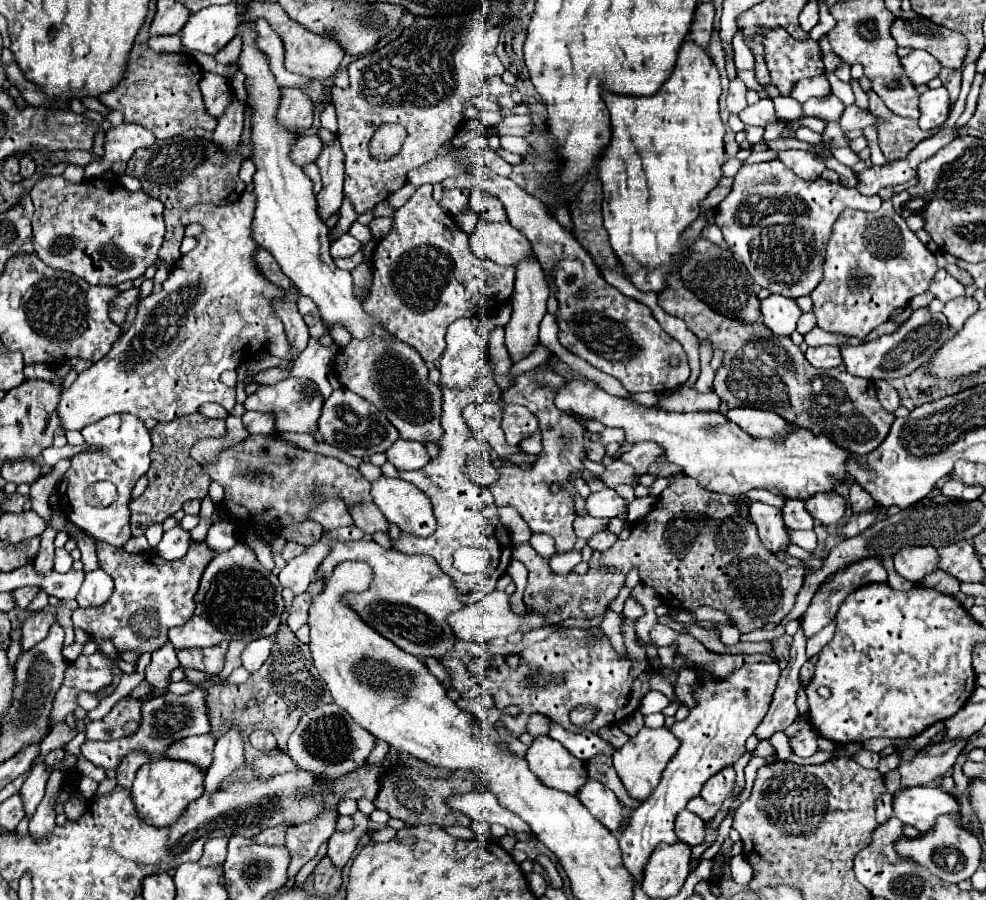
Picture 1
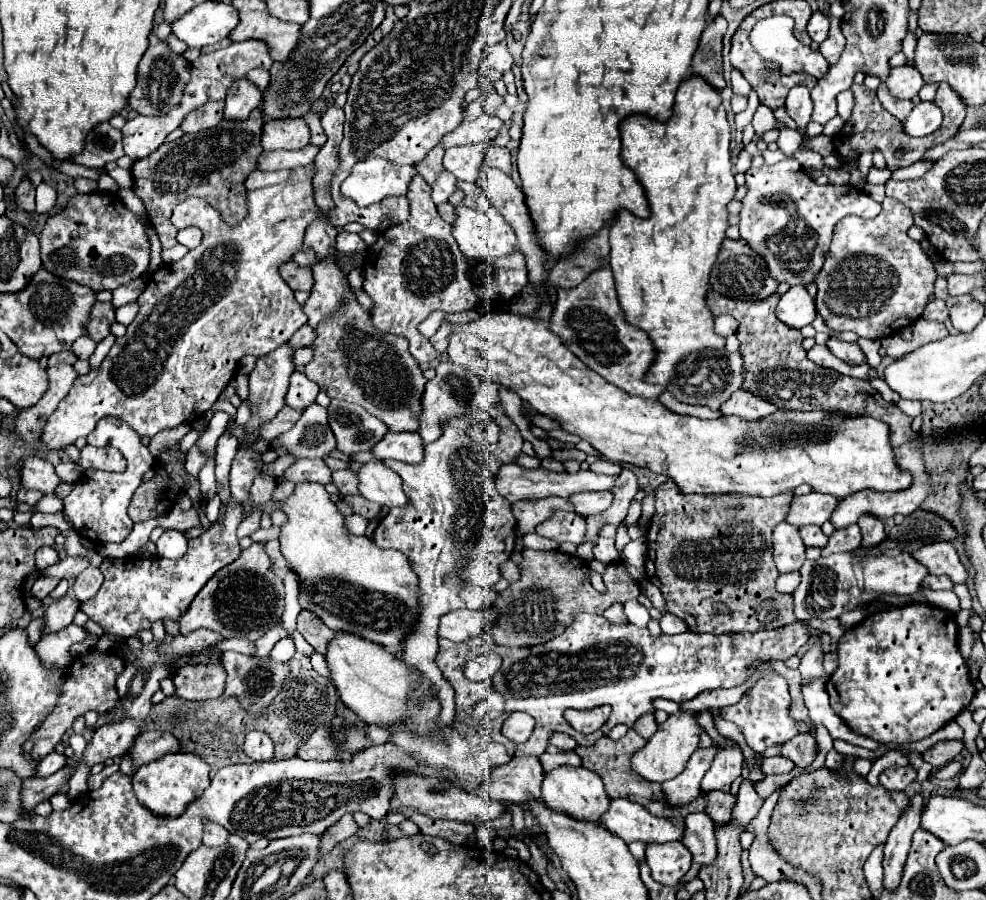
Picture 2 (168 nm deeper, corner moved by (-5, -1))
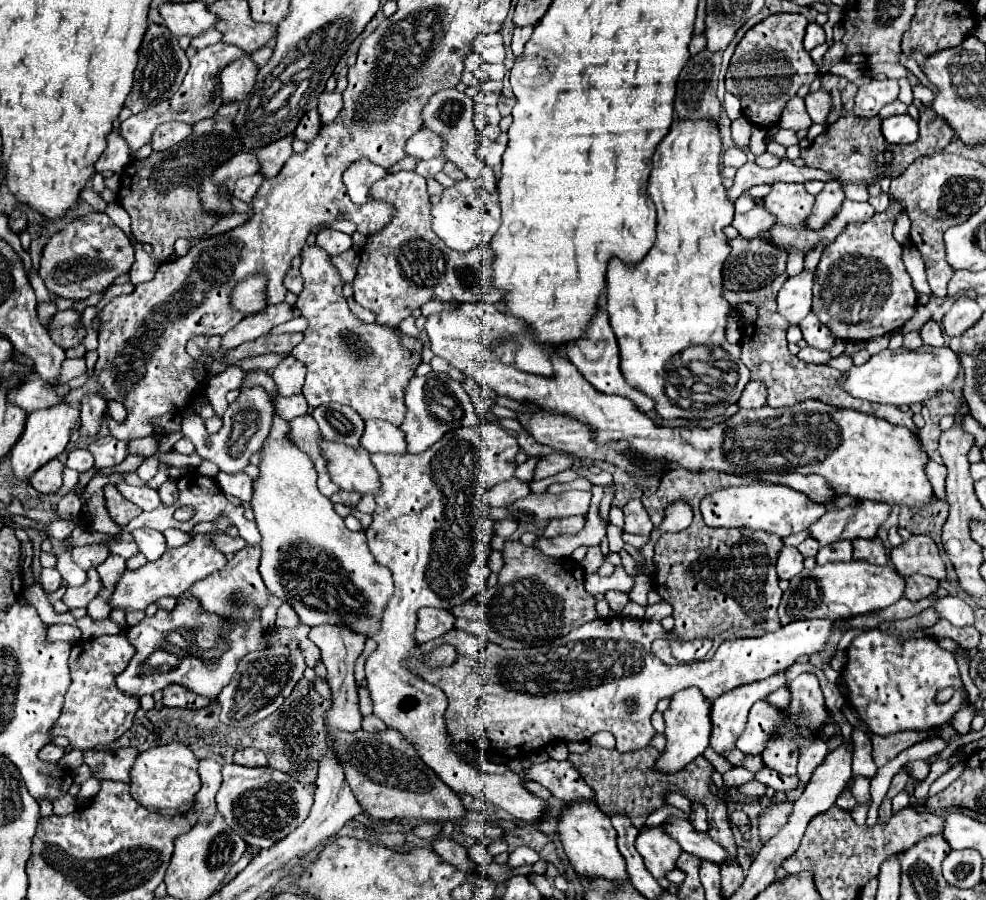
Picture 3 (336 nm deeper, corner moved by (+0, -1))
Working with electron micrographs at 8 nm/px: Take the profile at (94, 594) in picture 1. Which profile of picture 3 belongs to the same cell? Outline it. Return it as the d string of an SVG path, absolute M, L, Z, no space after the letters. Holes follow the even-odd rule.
M63 541L63 553L59 555L59 559L57 559L57 569L59 569L59 573L61 573L61 577L65 579L65 583L69 585L69 587L79 587L79 585L83 585L85 581L87 581L87 573L79 567L79 565L75 565L73 561L71 561L71 557L69 557L69 553L71 553L71 549L69 549L69 543L67 541Z

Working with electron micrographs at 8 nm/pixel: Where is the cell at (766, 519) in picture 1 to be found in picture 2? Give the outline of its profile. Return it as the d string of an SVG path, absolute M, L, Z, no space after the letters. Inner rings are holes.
M786 521L776 525L772 543L774 543L774 561L776 561L776 567L780 573L798 571L802 567L802 563L806 561L806 557L804 557L806 547L794 525L790 525Z

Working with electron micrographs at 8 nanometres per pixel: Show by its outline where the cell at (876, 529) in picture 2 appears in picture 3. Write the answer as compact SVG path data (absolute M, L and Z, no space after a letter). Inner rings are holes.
M881 537L855 539L853 541L853 559L865 559L865 561L875 563L875 565L885 565L887 553L885 553Z

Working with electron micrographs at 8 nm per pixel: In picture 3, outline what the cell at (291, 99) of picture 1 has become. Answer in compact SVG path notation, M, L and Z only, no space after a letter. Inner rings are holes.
M287 135L275 143L259 147L253 151L261 163L261 173L265 177L275 177L285 161L293 155L293 135Z

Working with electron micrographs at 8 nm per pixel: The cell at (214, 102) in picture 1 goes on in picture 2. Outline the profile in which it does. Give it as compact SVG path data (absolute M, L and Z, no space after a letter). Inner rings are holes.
M208 101L204 107L188 113L180 123L180 129L184 133L198 133L210 129L222 121L222 109L224 109L224 101Z

